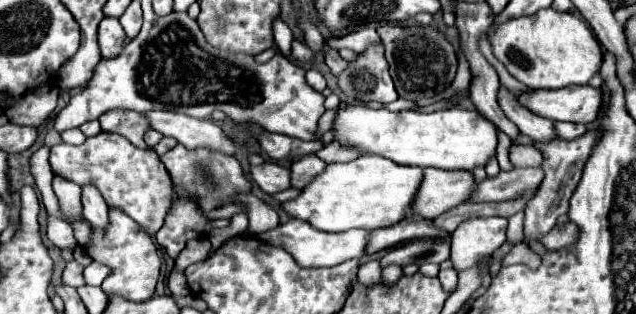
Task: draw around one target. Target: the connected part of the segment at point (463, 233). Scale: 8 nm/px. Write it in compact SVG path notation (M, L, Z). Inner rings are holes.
M476 217L464 221L452 233L452 263L456 271L478 265L480 259L492 255L506 241L508 219Z

